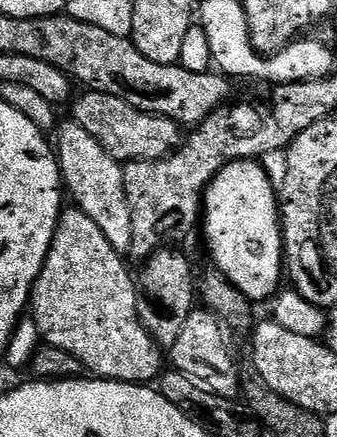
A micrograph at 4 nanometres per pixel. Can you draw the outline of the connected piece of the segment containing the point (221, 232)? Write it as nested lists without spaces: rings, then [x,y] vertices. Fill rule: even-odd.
[[[258,161],[229,163],[210,182],[204,196],[204,227],[206,223],[213,266],[255,304],[273,300],[284,283],[280,195],[275,180],[262,165]]]

